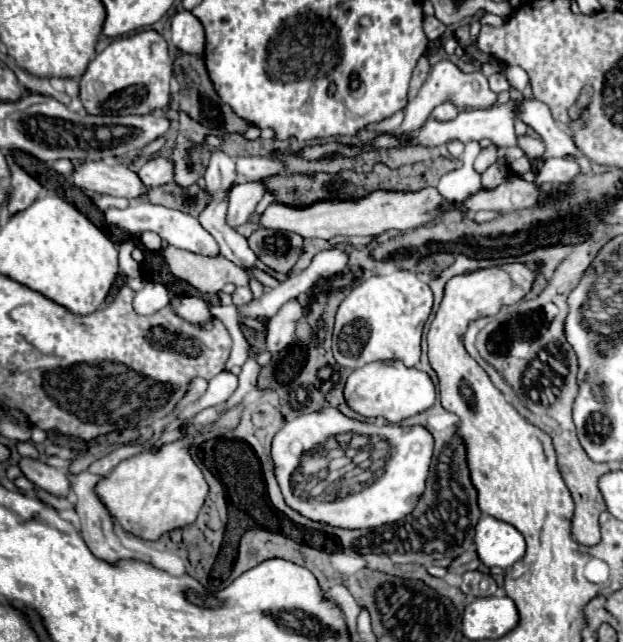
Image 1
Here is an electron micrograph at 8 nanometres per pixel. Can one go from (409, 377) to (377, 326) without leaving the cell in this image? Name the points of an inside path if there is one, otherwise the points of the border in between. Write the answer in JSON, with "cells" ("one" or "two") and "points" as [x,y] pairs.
{"cells":"two","points":[[353,371],[357,370],[358,368],[362,368],[362,366],[365,366],[370,362],[390,360],[401,360],[407,367],[410,368],[419,367]]}

